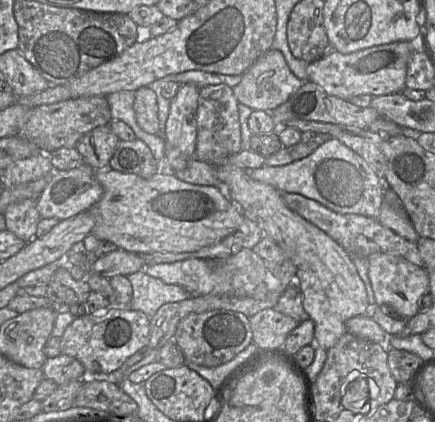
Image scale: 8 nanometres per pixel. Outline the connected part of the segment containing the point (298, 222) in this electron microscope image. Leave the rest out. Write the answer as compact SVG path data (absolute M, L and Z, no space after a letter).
M226 159L215 165L218 178L228 186L229 199L240 212L263 230L264 236L275 241L296 267L296 276L303 294L303 308L314 322L315 342L328 350L346 333L345 322L355 316L364 315L369 305L365 285L348 253L325 232L290 210L282 199L282 193L269 184L253 180L248 171L236 167Z

